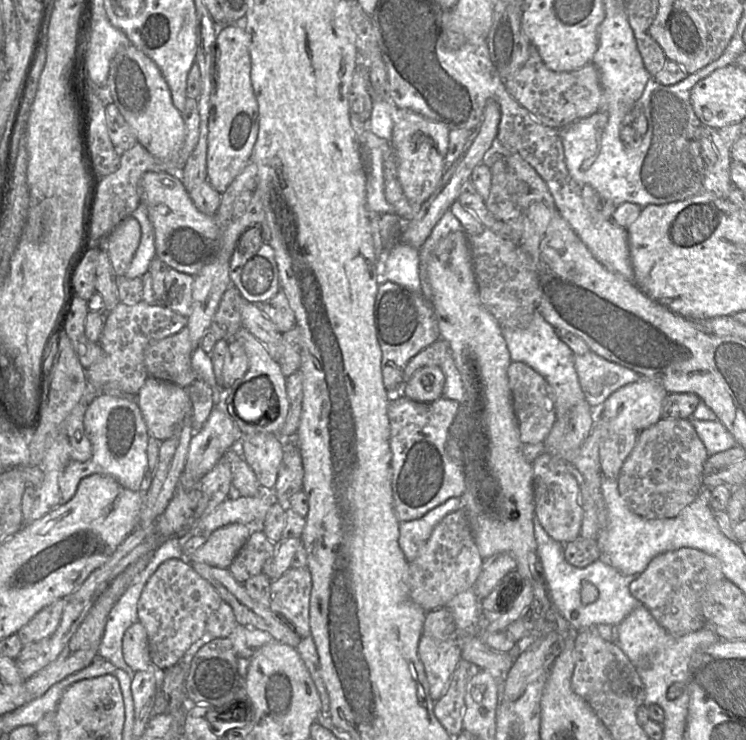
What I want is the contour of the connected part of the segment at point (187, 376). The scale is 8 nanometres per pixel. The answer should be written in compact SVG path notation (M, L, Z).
M187 326L173 335L150 343L144 350L148 377L187 388L196 379L191 362L193 351Z

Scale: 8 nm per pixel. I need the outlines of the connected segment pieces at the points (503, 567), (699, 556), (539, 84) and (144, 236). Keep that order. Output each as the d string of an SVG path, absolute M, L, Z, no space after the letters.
M507 553L486 559L472 588L476 597L480 601L485 599L499 581L515 568L515 559Z
M681 548L654 557L647 568L630 584L630 592L653 616L657 623L674 637L702 630L708 622L702 611L702 600L711 585L724 579L720 561L701 550Z
M533 45L522 68L505 81L505 89L537 122L555 129L589 117L599 109L602 99L599 72L594 64L590 62L569 72L555 72L545 65Z
M140 204L133 212L141 226L141 239L135 255L123 277L116 275L119 285L125 279L142 277L149 269L152 259L156 256L154 227L149 219L147 208Z

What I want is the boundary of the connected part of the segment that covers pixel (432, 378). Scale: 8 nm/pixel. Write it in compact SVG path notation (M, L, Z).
M439 366L423 367L403 385L401 393L417 402L434 402L443 397L445 381L445 375Z

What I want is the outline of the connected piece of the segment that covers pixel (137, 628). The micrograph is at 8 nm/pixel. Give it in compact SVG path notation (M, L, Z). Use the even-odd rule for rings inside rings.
M139 621L125 631L122 653L126 664L134 672L147 670L153 665L149 653L147 631Z

